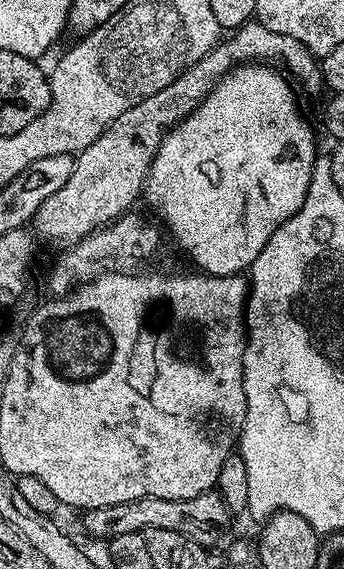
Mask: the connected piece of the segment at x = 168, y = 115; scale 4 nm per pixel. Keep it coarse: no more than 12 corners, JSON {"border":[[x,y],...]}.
{"border":[[257,19],[128,107],[40,203],[39,242],[73,247],[137,206],[156,151],[237,65],[319,58]]}

